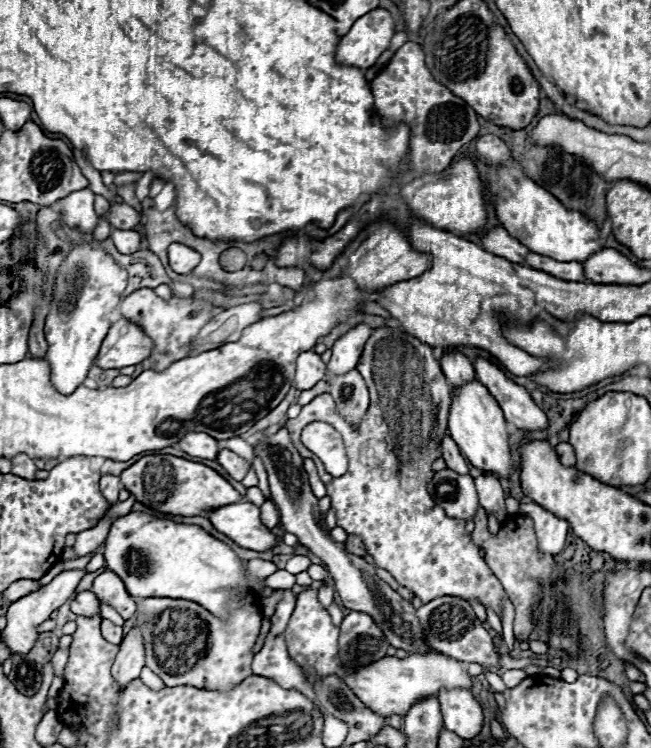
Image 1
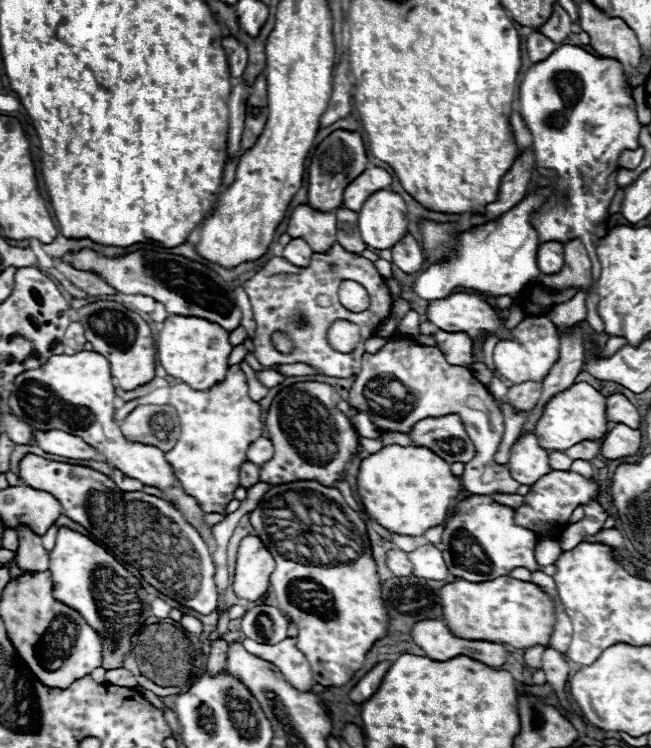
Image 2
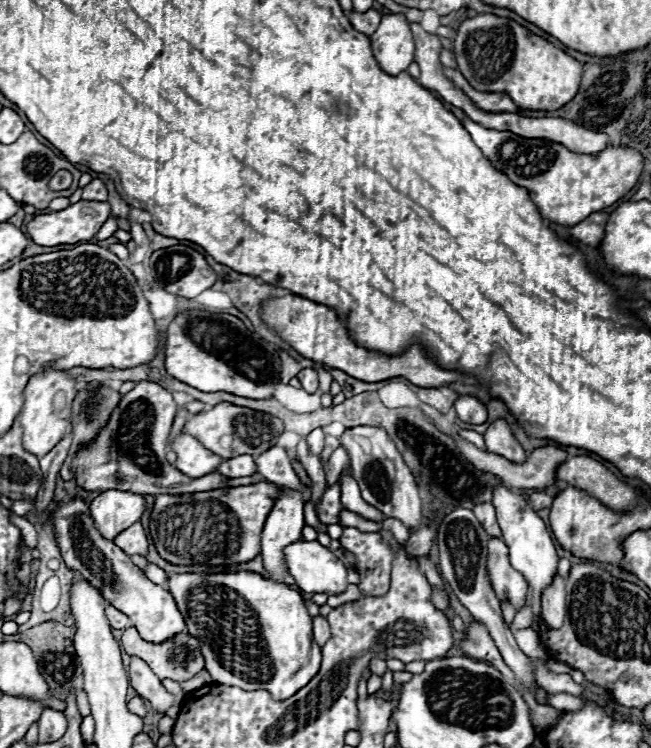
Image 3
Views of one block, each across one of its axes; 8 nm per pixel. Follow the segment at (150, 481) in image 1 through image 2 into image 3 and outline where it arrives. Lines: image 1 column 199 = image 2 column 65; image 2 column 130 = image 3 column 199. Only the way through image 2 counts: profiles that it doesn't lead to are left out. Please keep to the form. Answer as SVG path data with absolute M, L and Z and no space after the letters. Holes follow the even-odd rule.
M268 480L180 496L160 494L152 508L150 534L158 554L170 564L192 566L202 562L210 568L228 570L258 556L262 528L278 496L282 496L282 486L270 484Z

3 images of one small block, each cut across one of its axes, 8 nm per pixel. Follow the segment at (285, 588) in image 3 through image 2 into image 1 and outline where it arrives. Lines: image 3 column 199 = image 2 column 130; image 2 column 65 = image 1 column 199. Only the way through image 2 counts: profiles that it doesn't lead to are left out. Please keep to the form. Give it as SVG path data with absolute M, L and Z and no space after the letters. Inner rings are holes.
M128 512L112 522L104 540L104 558L106 568L124 580L130 596L192 600L220 618L228 616L226 600L230 590L246 588L262 596L264 588L264 582L252 582L246 576L242 570L244 560L200 526L178 524L146 512Z

